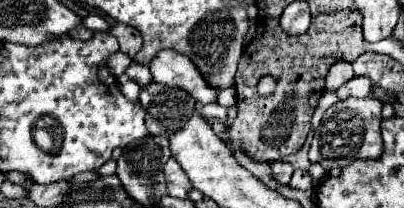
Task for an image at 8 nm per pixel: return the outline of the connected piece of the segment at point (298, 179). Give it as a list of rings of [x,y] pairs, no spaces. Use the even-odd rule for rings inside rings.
[[[295,170],[289,184],[293,188],[311,188],[311,176],[305,170]]]

